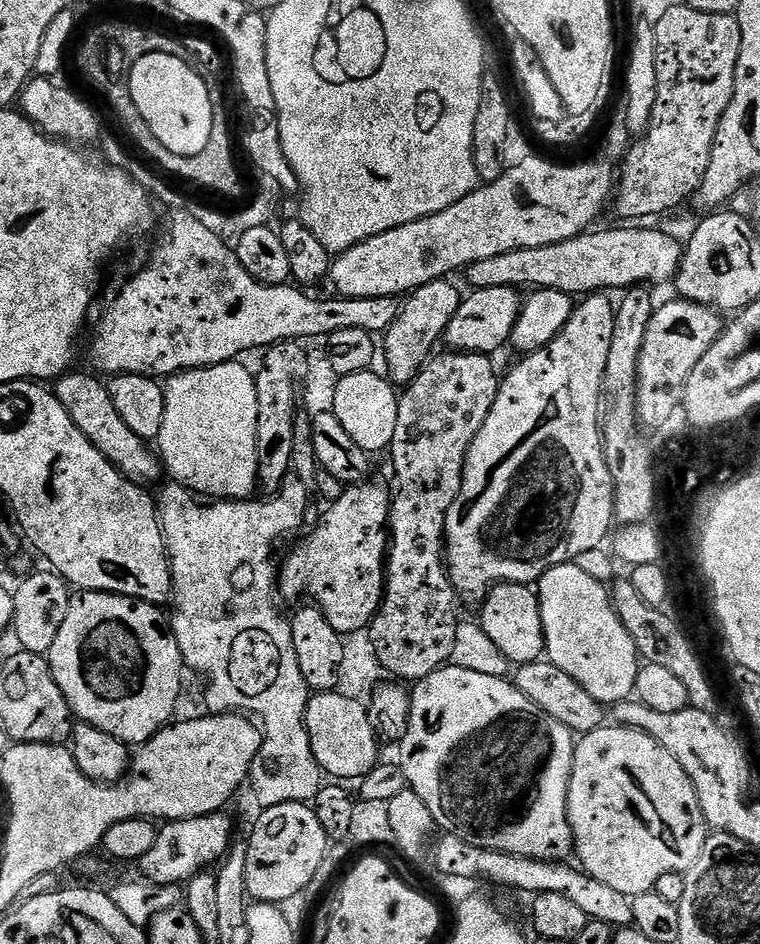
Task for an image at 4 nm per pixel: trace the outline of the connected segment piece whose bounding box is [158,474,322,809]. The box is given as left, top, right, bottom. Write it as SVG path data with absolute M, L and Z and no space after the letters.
M289 474L282 482L282 486L277 492L271 493L268 500L260 500L257 504L253 502L224 502L219 506L221 520L208 520L208 508L204 504L196 504L197 497L189 492L187 488L180 487L179 484L169 483L169 488L161 496L158 496L158 511L160 522L164 530L164 544L168 547L168 565L172 567L172 598L171 603L176 604L177 616L172 620L171 635L178 642L180 653L185 665L196 672L201 672L204 676L209 676L212 681L208 684L208 689L203 689L204 707L212 714L251 714L258 721L259 727L264 733L264 744L258 750L258 758L254 758L250 773L250 788L256 795L256 800L260 803L261 809L270 806L282 806L286 802L303 804L312 802L320 792L322 787L322 773L320 770L320 760L316 752L312 749L313 733L306 730L304 725L304 715L308 709L310 691L306 684L306 679L302 676L301 667L298 666L298 657L295 653L294 639L291 637L291 623L286 615L280 616L280 608L276 605L278 601L278 556L276 560L276 543L284 540L287 536L295 537L296 531L304 528L303 518L305 517L306 506L310 503L310 494L302 482L293 474Z

